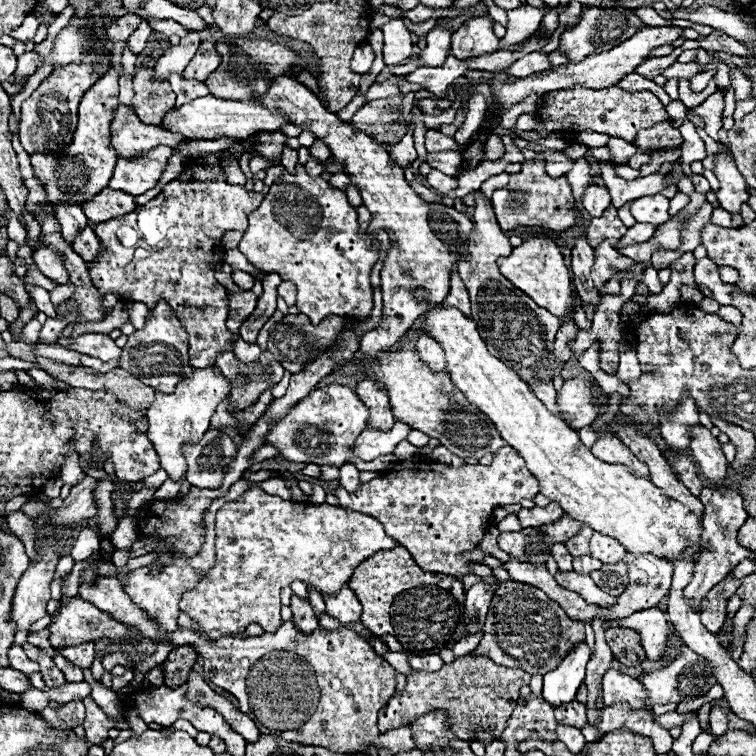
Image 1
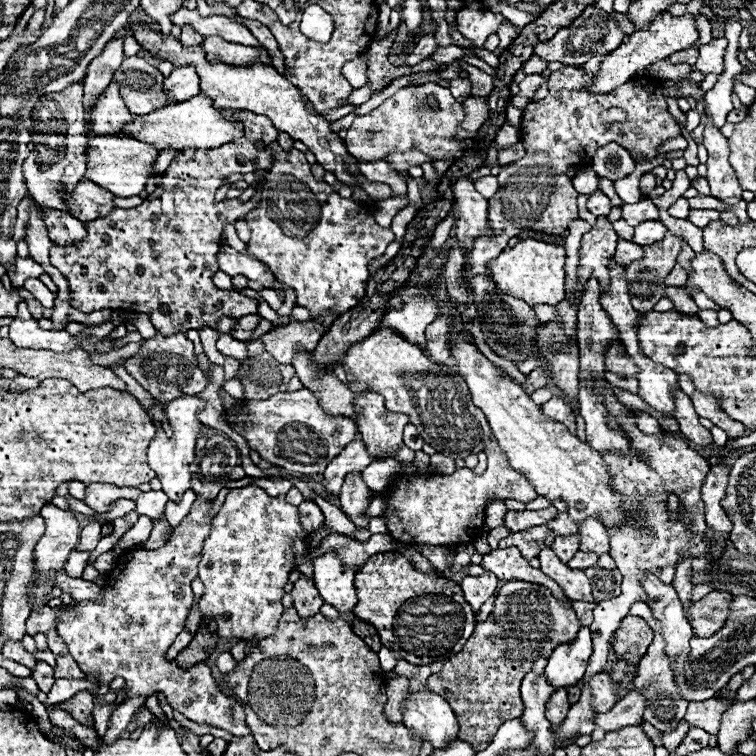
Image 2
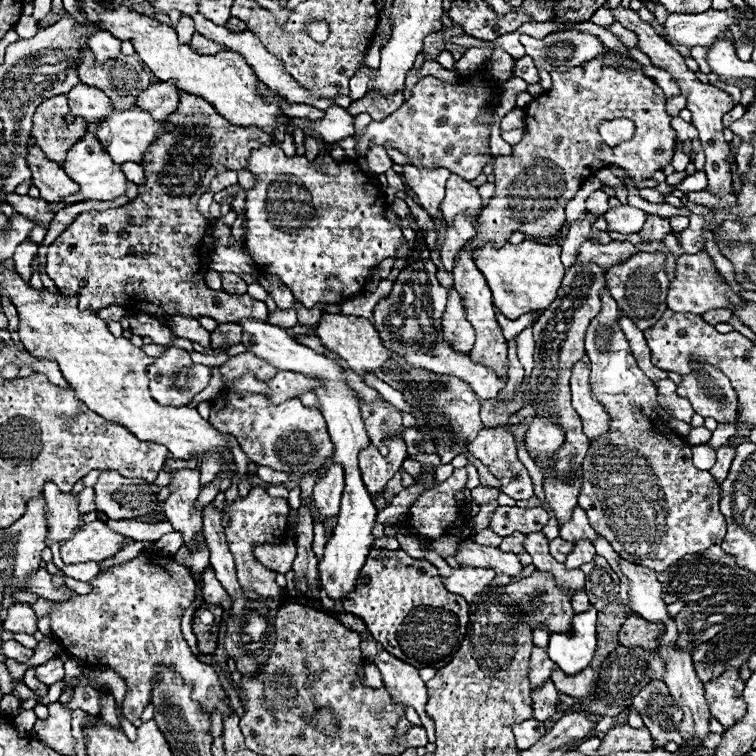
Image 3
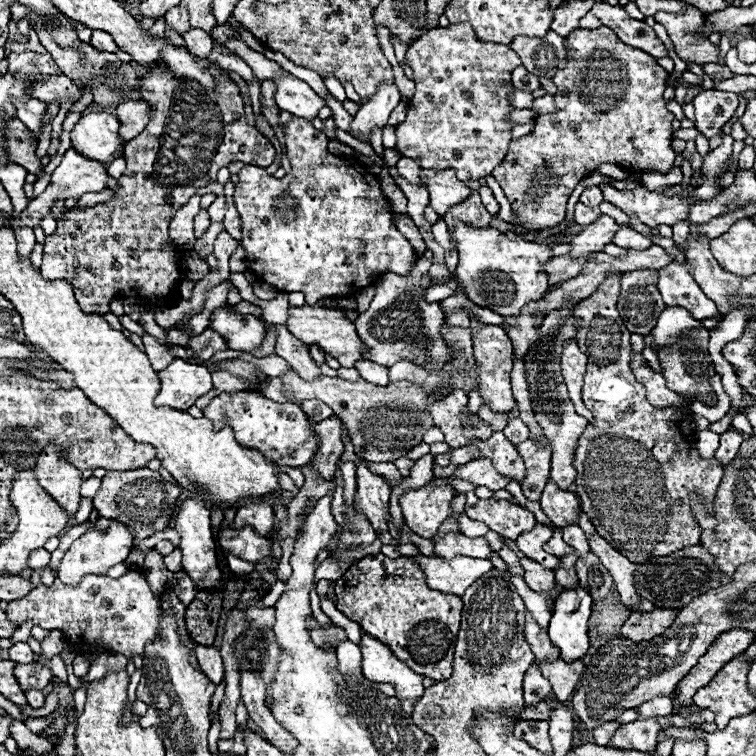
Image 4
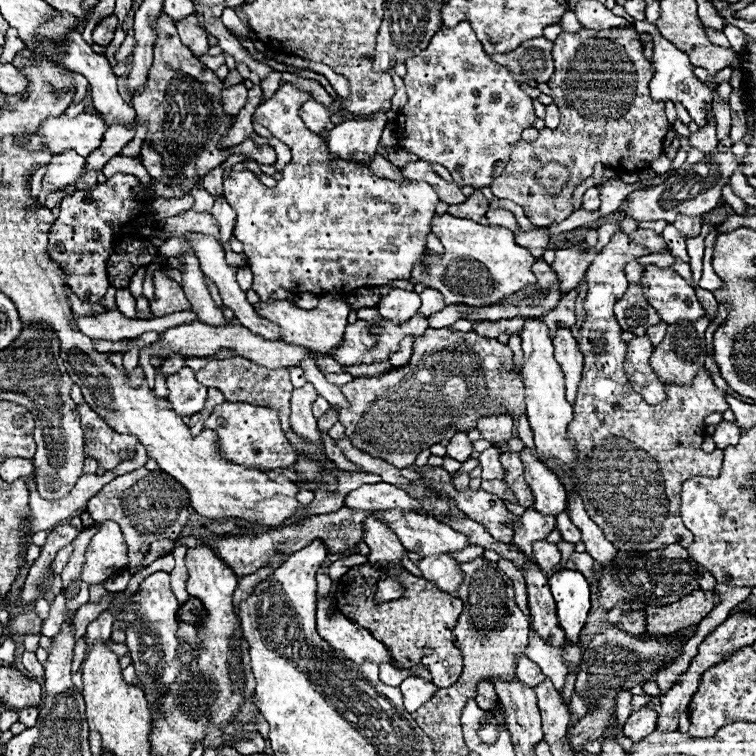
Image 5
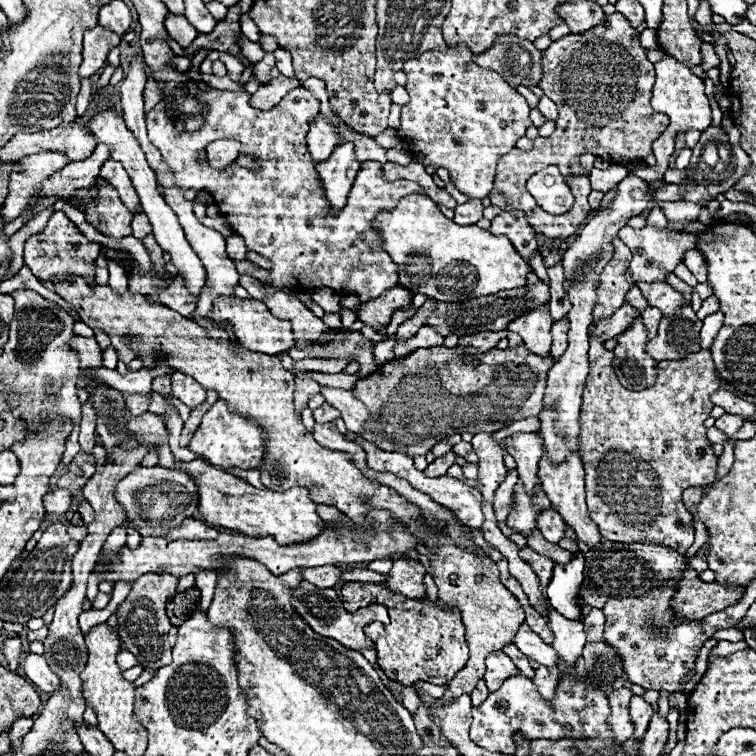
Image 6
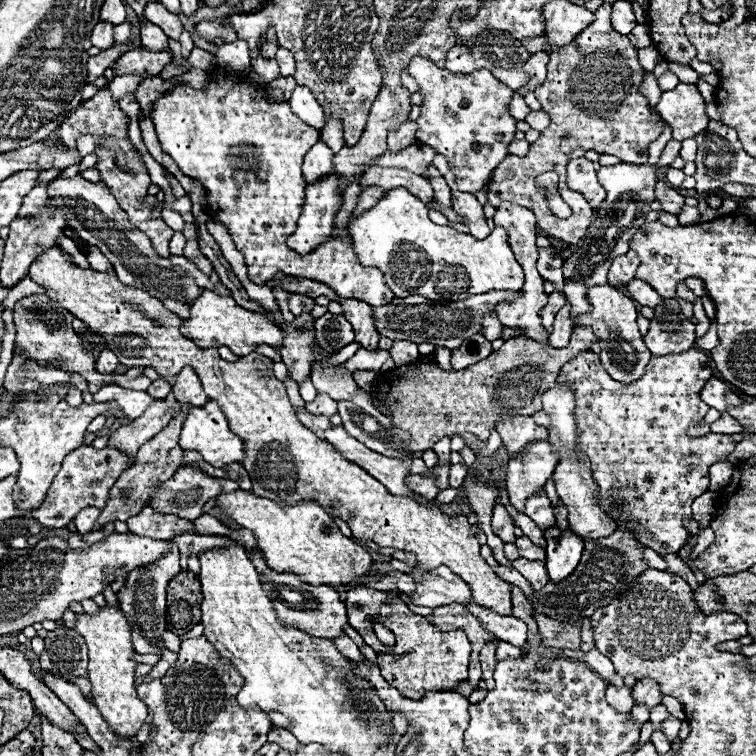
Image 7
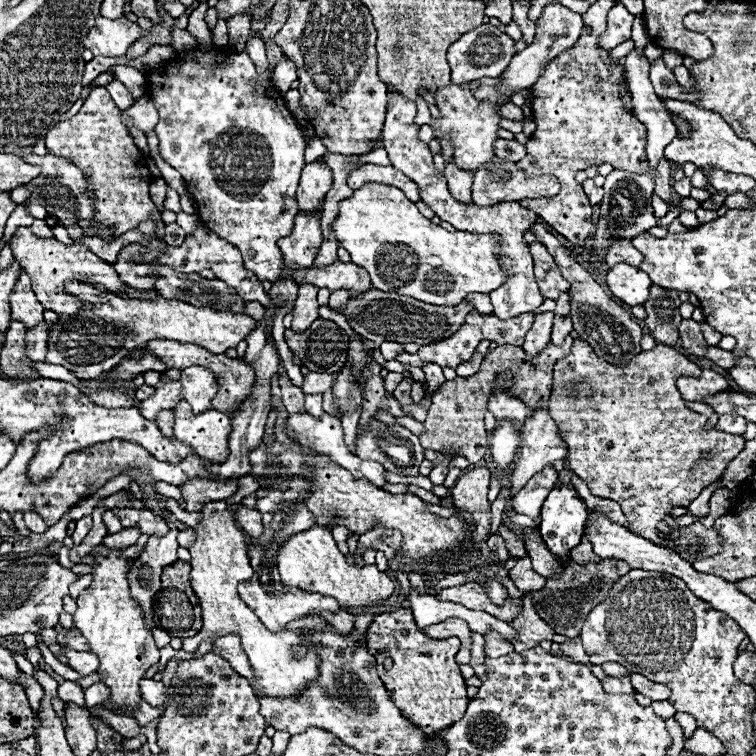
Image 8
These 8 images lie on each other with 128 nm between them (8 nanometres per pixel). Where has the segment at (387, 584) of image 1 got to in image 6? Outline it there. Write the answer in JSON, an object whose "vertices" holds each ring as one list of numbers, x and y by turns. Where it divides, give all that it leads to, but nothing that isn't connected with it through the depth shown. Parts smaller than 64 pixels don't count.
{"vertices":[[346,582,342,586,342,604,348,612,356,612,370,604,382,604,388,608,390,624,368,624,364,632,374,642,378,652,380,670,394,682,414,686,418,680,430,684,448,684,468,662,466,628,458,618,458,610,442,610,436,604,430,606,426,600,410,600,402,594,390,592,384,584,360,584]]}

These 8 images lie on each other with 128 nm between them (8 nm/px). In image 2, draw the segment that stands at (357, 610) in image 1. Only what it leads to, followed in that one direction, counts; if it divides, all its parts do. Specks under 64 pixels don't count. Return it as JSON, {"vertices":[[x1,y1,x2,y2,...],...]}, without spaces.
{"vertices":[[328,550,314,562,314,582,326,604,332,604,338,612,352,612,356,606,354,576,358,566,346,566,338,552]]}

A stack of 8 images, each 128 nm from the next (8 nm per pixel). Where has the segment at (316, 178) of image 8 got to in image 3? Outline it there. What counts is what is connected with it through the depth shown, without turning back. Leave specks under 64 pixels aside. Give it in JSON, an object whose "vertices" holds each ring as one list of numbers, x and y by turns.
{"vertices":[[194,14,194,22,196,22,196,32,200,32,204,38,210,38,212,42,220,42,224,46,224,50,238,52,242,58,246,58,246,64,258,74,258,78,266,86,270,86,270,90,278,92,278,96,286,98,288,102,306,102,306,104,310,104,310,106,324,111,326,108,335,105,334,100,331,98,314,98,314,96,310,96,308,90,304,90,294,78,290,78,290,74,284,70,284,64,280,62,280,58,274,56,270,50,266,50,262,46,262,42,254,34,250,34,248,30,244,30,244,32,230,32,224,26,214,26,210,20,202,18,202,14]]}

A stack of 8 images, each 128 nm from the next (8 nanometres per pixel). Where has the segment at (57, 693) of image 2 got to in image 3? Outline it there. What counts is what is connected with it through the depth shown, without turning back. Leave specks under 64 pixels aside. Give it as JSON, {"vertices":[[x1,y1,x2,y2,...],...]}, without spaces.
{"vertices":[[34,709,24,711,13,718,14,727,22,735,27,735,32,731,34,722,37,720,37,716]]}

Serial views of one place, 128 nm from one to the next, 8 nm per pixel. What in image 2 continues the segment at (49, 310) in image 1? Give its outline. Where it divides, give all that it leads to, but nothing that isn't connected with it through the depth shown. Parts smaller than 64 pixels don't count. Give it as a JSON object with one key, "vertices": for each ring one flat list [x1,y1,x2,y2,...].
{"vertices":[[28,278,23,285,28,292,32,292,40,302,42,302,42,306,44,308,52,308,54,306,54,294,38,280,38,278]]}

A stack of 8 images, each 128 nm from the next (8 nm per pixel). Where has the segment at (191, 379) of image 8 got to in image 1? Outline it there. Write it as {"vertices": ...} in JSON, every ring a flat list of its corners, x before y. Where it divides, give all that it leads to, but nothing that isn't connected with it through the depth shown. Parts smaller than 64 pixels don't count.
{"vertices":[[160,302,148,314,146,326,142,330,136,330,128,338,128,344,122,348,120,368,138,378,144,378,142,382,152,386,156,392,164,392,164,394,172,394,172,390,180,384,182,374,184,378,188,378,194,372,188,358,188,334,182,328,180,320,172,314,172,310,164,302]]}

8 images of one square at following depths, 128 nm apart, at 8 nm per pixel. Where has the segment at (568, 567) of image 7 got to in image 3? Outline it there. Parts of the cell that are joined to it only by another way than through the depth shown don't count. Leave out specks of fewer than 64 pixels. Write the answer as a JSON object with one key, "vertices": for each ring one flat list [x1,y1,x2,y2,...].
{"vertices":[[590,606,586,612,576,612,572,618,570,632,550,634,548,654,550,660,566,674,584,670,596,650,596,608]]}

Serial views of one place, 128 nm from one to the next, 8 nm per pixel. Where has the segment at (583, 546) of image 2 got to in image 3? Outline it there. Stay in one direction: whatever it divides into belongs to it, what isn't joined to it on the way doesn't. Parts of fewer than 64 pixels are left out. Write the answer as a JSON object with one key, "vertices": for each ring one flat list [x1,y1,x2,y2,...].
{"vertices":[[580,506,574,508,572,518,568,522,562,522,560,524,560,538,566,538,570,542,576,542,578,538,588,538,588,540,594,540,596,538,596,532,588,524,586,512]]}

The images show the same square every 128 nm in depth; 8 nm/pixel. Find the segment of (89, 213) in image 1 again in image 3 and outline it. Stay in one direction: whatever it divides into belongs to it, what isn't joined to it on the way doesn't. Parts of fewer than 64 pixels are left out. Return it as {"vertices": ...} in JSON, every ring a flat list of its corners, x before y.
{"vertices":[[34,138,28,140,26,162,32,170,34,186,40,188,40,198,42,200,58,202,58,198,78,192,78,184,74,184,56,162,50,162,46,158,46,154,42,154,42,150,34,142]]}

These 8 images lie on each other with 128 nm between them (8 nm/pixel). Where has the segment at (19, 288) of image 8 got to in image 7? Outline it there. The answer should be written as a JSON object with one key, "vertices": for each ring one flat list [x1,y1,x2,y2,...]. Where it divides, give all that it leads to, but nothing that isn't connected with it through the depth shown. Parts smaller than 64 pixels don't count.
{"vertices":[[32,294,16,302,14,308,14,324,16,324,16,342,14,346,20,350,26,350,26,354,42,364,52,364,50,360,54,356,60,356,64,360,66,372,86,372,94,370,94,350,96,346,90,344,80,344,78,336,74,334,72,326,72,314,62,310,58,302,50,302,46,294]]}

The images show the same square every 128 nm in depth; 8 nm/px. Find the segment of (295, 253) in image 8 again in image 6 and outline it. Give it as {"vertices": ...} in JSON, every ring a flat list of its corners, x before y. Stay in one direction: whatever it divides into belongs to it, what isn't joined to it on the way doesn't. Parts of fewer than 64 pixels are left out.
{"vertices":[[344,142,334,152,326,162,320,162,316,166,318,178,322,180,324,196,332,208,332,212,340,212,346,206,348,192,352,188,352,182,360,170,360,164,354,158,354,144]]}

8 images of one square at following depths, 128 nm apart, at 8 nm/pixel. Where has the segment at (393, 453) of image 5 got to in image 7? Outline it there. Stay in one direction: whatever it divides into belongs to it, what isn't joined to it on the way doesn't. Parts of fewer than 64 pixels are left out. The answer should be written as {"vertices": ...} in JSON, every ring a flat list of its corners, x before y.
{"vertices":[[576,328,566,348,552,348,526,336,510,338,488,358,458,372,444,372,438,364,418,360,386,372,376,396,384,400,392,422,414,436,410,444,412,452,428,450,438,440,462,432,472,432,478,440,486,442,498,414,534,414,542,410,542,394,554,386,562,364,588,350,596,340,588,328]]}

